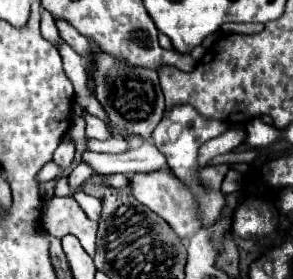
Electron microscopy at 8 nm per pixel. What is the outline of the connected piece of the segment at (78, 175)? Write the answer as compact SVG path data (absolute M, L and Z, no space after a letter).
M78 164L69 175L69 184L81 186L87 180L87 176L91 174L93 174L93 168L89 164Z

